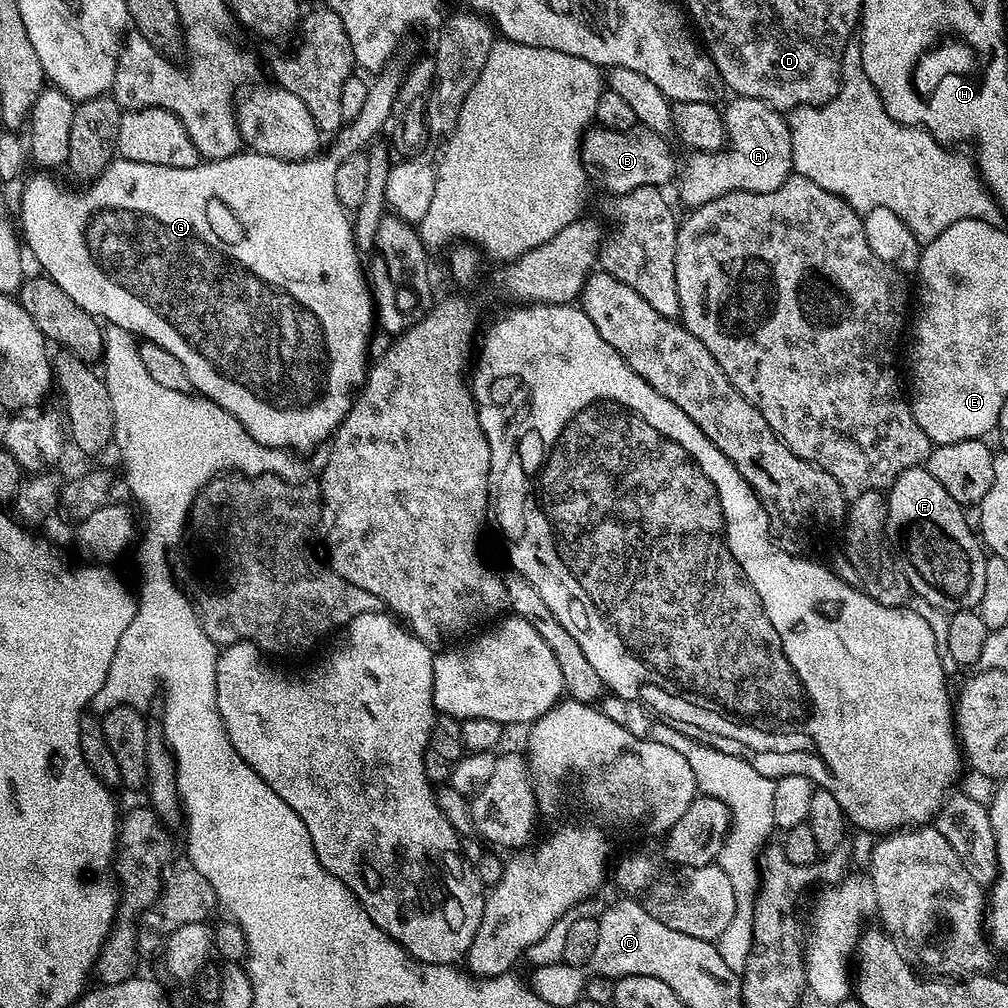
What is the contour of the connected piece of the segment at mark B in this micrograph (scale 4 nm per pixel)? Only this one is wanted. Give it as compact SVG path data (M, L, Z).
M643 126L630 130L596 130L591 133L592 164L600 171L600 180L612 194L638 190L639 188L660 188L673 183L678 172L676 156L661 133Z

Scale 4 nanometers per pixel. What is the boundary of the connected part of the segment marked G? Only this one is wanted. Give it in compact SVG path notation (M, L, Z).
M389 66L379 73L368 85L366 106L362 106L358 118L347 121L335 133L336 145L328 153L325 151L307 160L279 160L251 150L241 150L236 155L221 160L199 162L188 169L174 169L170 166L148 164L146 161L116 158L99 177L87 185L88 192L75 192L74 189L59 184L52 177L55 175L36 174L40 176L30 177L24 184L24 193L20 196L18 228L22 233L23 243L30 256L32 251L33 258L44 267L41 268L43 275L50 277L62 290L66 290L66 294L74 298L74 302L78 302L82 310L108 324L122 326L122 330L143 338L149 344L162 346L162 350L174 354L174 358L182 362L193 389L203 399L212 400L222 410L238 418L238 422L248 431L250 438L254 438L254 442L262 442L262 446L271 448L291 450L297 454L311 453L335 433L351 410L352 401L360 391L364 377L368 375L369 340L374 333L373 289L370 287L365 265L364 268L360 265L362 256L356 251L355 236L352 233L353 221L342 202L338 202L338 194L334 194L334 170L338 170L338 166L347 156L371 145L377 139L376 132L383 128L385 131L389 127L394 98L400 89L401 79L401 69L398 70L395 66Z

